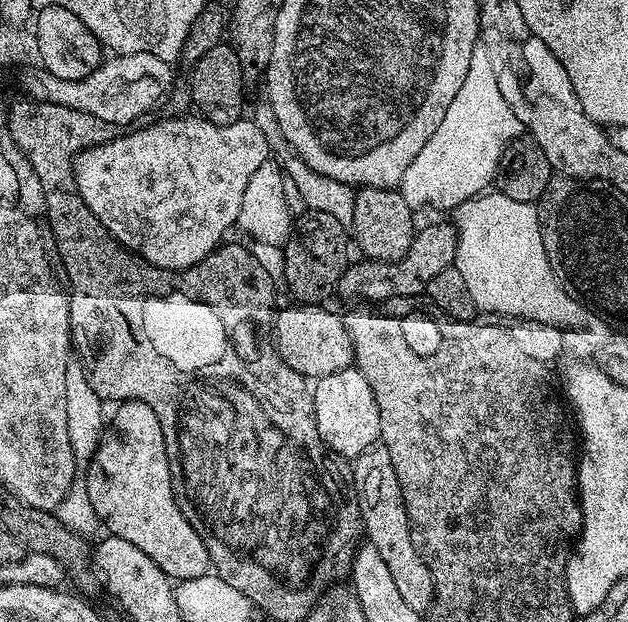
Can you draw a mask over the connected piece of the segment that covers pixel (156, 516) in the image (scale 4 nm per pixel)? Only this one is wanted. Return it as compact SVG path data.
M123 401L114 409L117 410L110 421L108 418L97 450L87 463L89 474L83 481L83 488L91 499L91 507L97 513L100 524L104 528L106 525L109 528L106 530L112 536L127 539L127 543L135 543L135 547L139 547L143 555L151 555L151 559L155 559L155 563L171 579L183 582L206 576L211 569L209 552L203 539L199 539L195 527L187 523L183 511L179 511L179 503L173 494L173 480L163 439L163 427L155 411L151 411L151 407L147 407L147 403L142 401Z

